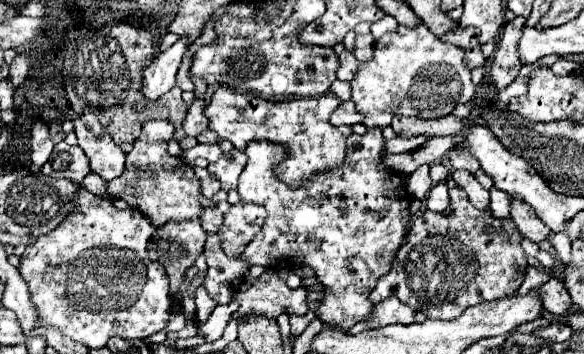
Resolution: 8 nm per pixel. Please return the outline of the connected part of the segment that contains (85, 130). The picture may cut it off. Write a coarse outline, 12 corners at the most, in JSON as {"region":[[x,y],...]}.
{"region":[[93,114],[73,120],[91,172],[105,182],[125,168],[125,152]]}

